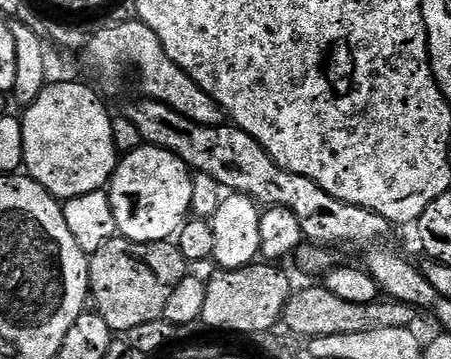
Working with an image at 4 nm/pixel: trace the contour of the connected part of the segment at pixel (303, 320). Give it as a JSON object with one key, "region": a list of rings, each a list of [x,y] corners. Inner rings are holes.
{"region":[[[324,285],[318,287],[306,287],[302,291],[293,292],[285,305],[282,314],[282,323],[285,330],[301,339],[311,339],[316,336],[340,336],[347,333],[371,332],[375,329],[411,328],[418,316],[417,308],[408,306],[406,303],[396,302],[391,299],[379,299],[369,302],[368,305],[353,304],[352,301],[341,300],[336,293],[331,293]]]}

